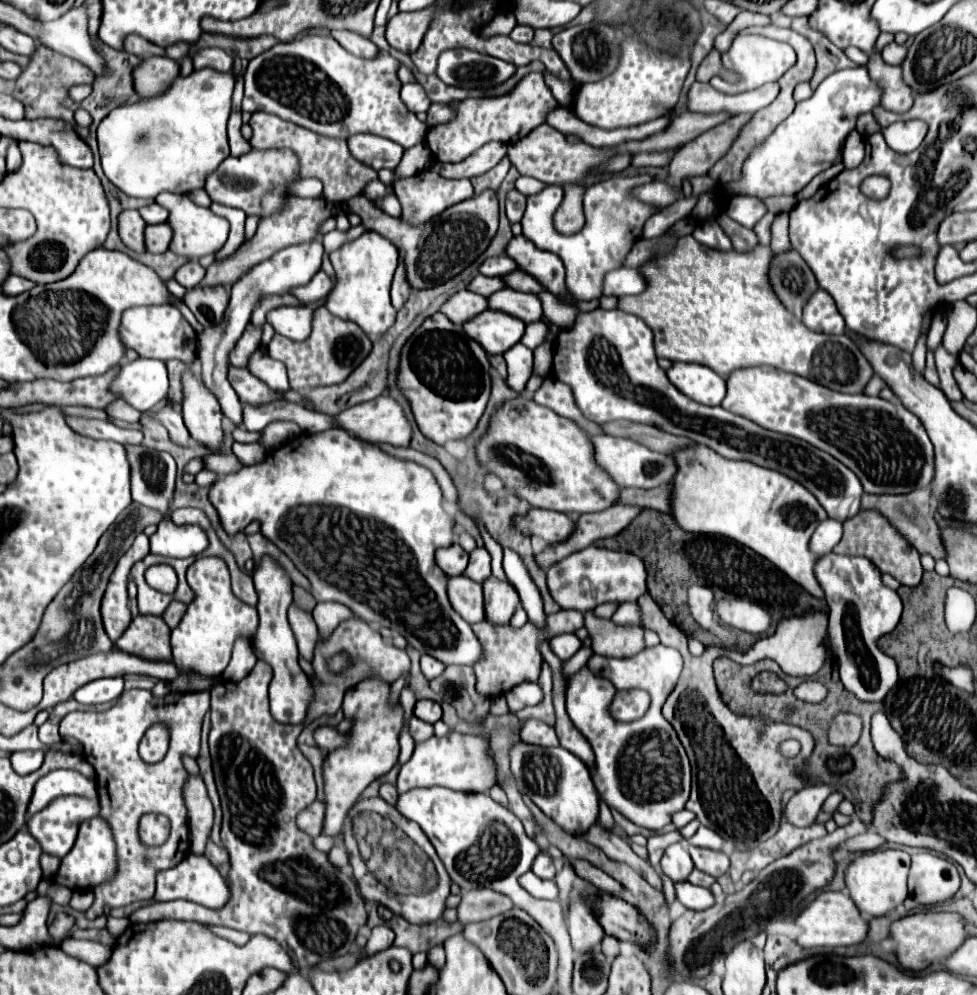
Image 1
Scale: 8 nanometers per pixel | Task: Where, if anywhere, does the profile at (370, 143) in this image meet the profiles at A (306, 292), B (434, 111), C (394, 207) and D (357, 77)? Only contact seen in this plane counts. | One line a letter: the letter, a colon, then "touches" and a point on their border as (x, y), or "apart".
A: apart
B: apart
C: apart
D: touches (378, 135)

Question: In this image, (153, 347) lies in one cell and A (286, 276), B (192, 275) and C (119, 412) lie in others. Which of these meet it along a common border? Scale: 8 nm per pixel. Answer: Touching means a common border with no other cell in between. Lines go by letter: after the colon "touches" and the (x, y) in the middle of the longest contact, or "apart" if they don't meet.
A: touches (196, 348)
B: apart
C: apart

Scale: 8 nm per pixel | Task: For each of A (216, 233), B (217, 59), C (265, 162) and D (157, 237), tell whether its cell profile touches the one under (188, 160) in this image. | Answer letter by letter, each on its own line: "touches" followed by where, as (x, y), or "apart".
A: touches (164, 190)
B: touches (213, 68)
C: touches (214, 170)
D: apart

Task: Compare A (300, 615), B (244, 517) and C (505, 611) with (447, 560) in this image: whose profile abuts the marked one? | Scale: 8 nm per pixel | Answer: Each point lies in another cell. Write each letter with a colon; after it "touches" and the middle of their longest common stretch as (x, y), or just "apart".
A: apart
B: touches (436, 559)
C: apart

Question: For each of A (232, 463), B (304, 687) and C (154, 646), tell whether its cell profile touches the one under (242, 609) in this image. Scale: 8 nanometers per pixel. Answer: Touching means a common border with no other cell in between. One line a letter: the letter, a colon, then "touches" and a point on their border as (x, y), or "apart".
A: apart
B: touches (258, 623)
C: touches (170, 644)

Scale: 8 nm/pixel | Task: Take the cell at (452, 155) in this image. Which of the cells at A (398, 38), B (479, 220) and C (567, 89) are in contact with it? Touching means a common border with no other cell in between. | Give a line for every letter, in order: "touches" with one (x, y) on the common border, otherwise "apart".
A: apart
B: apart
C: touches (550, 89)

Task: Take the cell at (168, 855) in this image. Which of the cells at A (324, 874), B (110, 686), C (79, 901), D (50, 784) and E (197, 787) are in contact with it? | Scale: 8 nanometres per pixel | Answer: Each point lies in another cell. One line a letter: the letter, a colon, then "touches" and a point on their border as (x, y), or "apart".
A: touches (210, 701)
B: touches (117, 698)
C: touches (94, 899)
D: touches (96, 788)
E: touches (187, 812)

